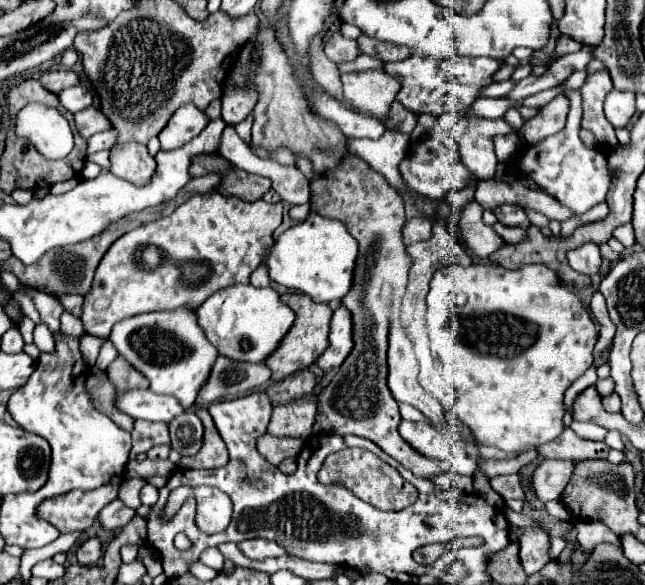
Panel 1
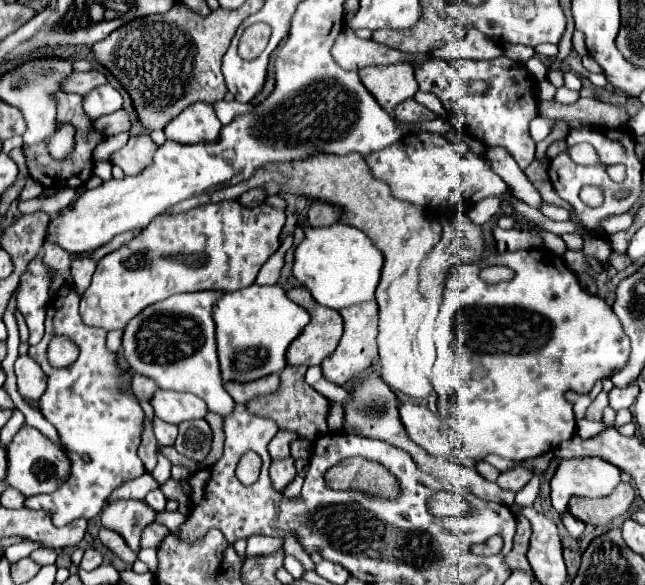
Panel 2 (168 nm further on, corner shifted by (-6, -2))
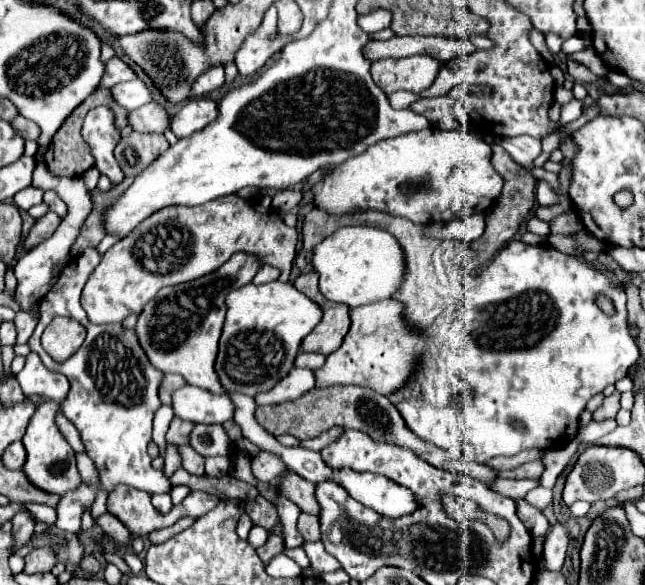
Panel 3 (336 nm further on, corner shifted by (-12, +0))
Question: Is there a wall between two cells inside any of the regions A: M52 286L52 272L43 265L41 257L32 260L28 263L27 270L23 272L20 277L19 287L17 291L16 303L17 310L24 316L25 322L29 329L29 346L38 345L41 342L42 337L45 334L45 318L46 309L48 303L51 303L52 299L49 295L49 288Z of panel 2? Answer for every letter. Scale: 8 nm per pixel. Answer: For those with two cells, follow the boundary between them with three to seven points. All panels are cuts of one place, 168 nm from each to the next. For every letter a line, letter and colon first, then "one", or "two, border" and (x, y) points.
A: one

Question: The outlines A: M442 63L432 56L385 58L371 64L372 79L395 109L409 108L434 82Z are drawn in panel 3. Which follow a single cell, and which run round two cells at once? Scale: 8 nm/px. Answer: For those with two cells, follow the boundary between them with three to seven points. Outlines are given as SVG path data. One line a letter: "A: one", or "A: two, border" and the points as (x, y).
A: two, border (387, 95), (392, 91), (399, 90), (413, 91), (419, 95)

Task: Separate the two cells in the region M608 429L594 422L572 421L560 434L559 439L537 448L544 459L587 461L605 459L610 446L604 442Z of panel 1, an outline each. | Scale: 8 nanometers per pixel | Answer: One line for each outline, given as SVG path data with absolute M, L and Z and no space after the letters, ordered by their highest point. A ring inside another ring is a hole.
M574 420L569 427L576 435L580 436L580 438L594 441L603 441L609 431L608 429L604 428L604 426L595 424L592 421L582 422Z
M570 427L560 434L559 439L543 444L537 448L539 456L544 459L587 461L605 459L610 446L604 441L587 440L576 435Z

